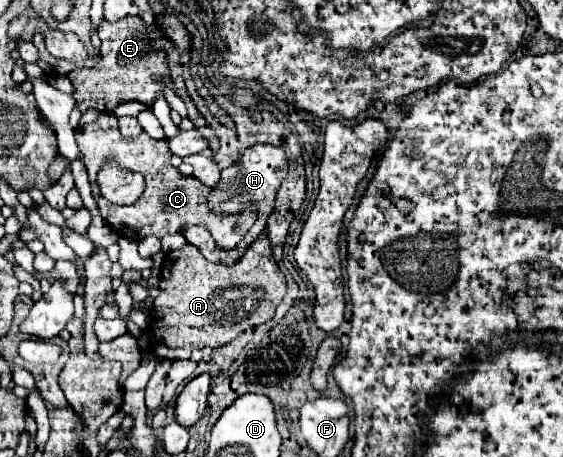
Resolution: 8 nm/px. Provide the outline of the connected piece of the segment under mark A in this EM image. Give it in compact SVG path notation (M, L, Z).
M268 236L254 240L234 266L210 264L190 244L172 250L164 256L160 296L150 314L150 348L160 360L190 358L194 348L220 348L240 332L270 320L286 288L288 282L274 260Z

